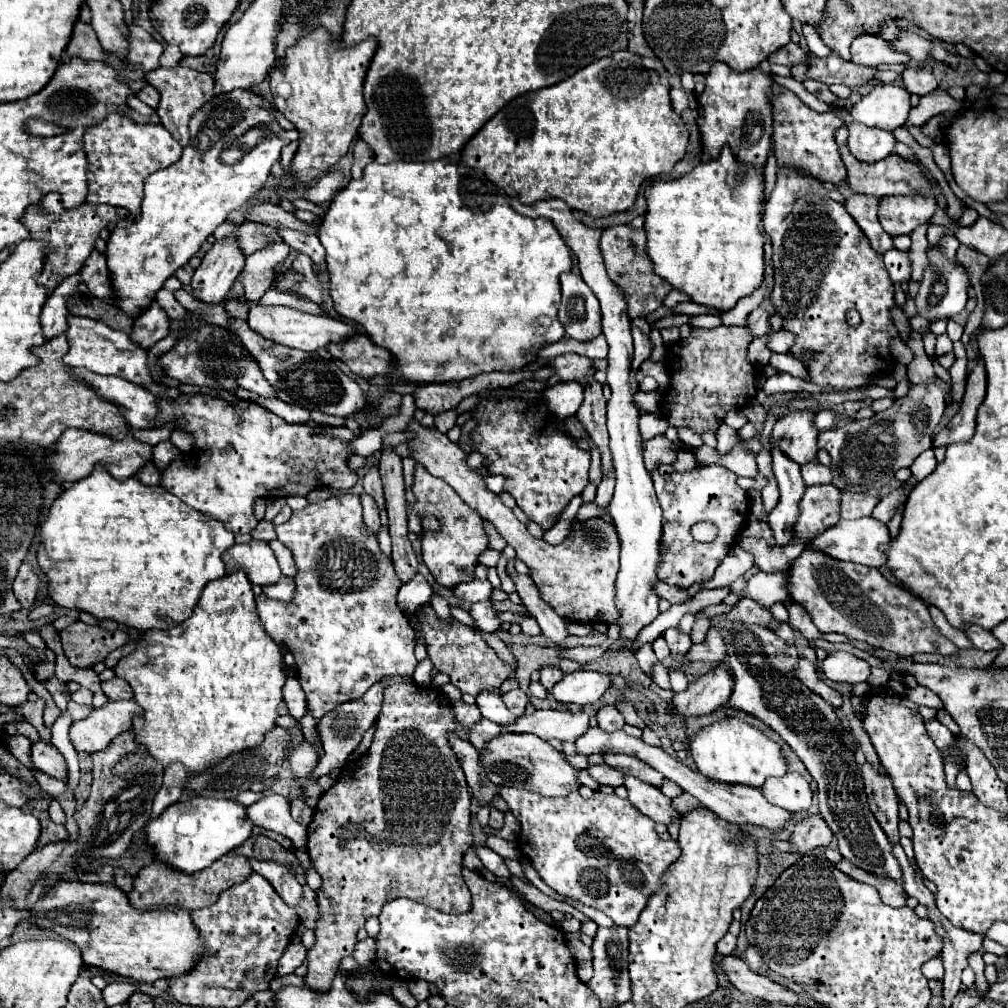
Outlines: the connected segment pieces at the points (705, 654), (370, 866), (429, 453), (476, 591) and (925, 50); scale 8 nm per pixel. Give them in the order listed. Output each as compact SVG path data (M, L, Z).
M709 629L705 641L699 643L699 645L691 645L689 653L685 655L685 659L689 663L693 663L693 661L713 661L713 663L717 663L717 661L725 661L725 657L727 657L725 643L723 643L721 633L717 629Z
M395 681L391 683L387 689L385 689L385 699L383 699L383 709L377 717L377 731L375 731L375 739L369 747L369 751L349 763L345 763L345 769L341 769L339 777L337 777L337 783L325 791L319 799L319 805L315 809L315 815L313 815L313 821L309 823L307 827L307 835L309 835L309 841L307 841L307 851L309 851L309 857L311 857L311 863L313 863L313 869L321 875L321 889L317 891L317 907L319 907L319 919L317 919L317 925L315 925L315 945L307 951L307 975L305 975L305 985L309 989L315 989L319 993L325 993L329 991L337 971L339 971L339 961L345 957L345 955L351 955L353 953L353 947L357 943L357 931L365 925L367 917L377 917L381 913L381 907L391 901L391 899L397 899L397 897L407 897L407 899L413 899L417 903L423 903L423 905L429 905L433 909L439 909L439 911L445 911L445 913L465 913L469 911L471 907L471 893L461 877L461 861L463 861L463 853L473 845L473 833L471 833L471 793L469 793L469 787L467 787L467 781L465 781L465 773L447 741L447 733L449 731L455 731L457 735L465 737L467 739L467 729L465 725L459 725L455 719L453 719L453 713L451 713L451 707L447 703L447 699L441 699L441 705L423 705L421 701L425 699L425 695L421 693L421 689L409 681Z
M415 419L409 421L407 431L415 437L407 441L411 457L421 463L433 477L443 479L453 491L483 519L491 521L497 531L509 545L515 547L517 559L521 559L529 567L529 575L541 591L541 597L549 601L555 613L569 621L581 623L615 623L617 607L615 607L615 575L619 569L619 541L615 527L601 519L589 519L583 525L573 523L571 537L567 537L561 545L549 545L543 539L535 539L523 523L517 521L513 511L501 503L501 499L485 487L483 475L475 469L467 467L467 455L459 449L459 445L451 443L447 435L439 433L435 427L423 427Z
M469 581L453 587L453 595L463 603L477 603L477 601L489 599L491 589L493 585L489 581Z
M901 31L901 37L899 41L893 41L891 43L895 49L901 49L905 53L911 53L911 59L915 61L925 61L929 59L929 47L931 43L915 33L909 33L909 31Z

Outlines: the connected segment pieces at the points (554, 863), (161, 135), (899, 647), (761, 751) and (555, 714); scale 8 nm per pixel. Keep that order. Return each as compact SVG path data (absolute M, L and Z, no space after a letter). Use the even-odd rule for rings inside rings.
M501 787L499 795L505 799L509 811L521 825L517 847L529 857L539 877L559 895L577 899L603 911L615 921L615 925L633 927L637 923L649 895L661 887L665 869L681 855L677 841L661 841L655 833L655 823L643 813L637 813L637 809L633 809L627 799L619 799L615 793L607 795L603 791L595 791L591 799L583 799L577 791L565 797L543 797L525 789Z
M109 113L99 125L91 125L83 133L83 151L87 155L87 203L97 205L113 205L113 207L125 207L133 217L139 215L141 201L143 201L143 183L145 179L169 165L173 165L181 153L183 147L171 137L169 131L163 129L163 125L153 123L133 123L125 115Z
M805 549L789 569L791 599L803 605L823 633L841 633L899 657L915 653L957 655L959 649L939 633L927 605L909 591L889 583L879 569L843 563L821 551Z
M725 717L711 727L701 729L691 741L691 757L703 777L719 783L763 787L767 777L783 777L787 773L787 765L779 745L773 743L765 733L737 717Z
M535 711L531 715L519 715L507 729L513 733L533 733L545 741L575 741L587 731L589 715L571 711Z

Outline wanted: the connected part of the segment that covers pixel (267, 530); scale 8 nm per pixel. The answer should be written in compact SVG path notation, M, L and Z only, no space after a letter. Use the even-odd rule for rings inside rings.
M261 519L261 521L259 521L259 525L251 531L251 537L253 537L253 539L261 539L261 541L271 541L271 539L275 539L277 535L275 535L273 523L271 523L271 521Z

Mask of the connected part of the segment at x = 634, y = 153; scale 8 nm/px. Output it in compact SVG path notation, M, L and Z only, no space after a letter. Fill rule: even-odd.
M617 51L609 57L603 57L601 61L595 61L591 65L587 65L585 69L577 71L573 77L553 85L553 87L545 87L545 89L539 89L535 93L529 93L527 99L523 101L523 97L519 99L513 99L511 103L507 103L493 119L487 121L487 125L475 133L475 137L471 137L461 153L461 161L473 169L481 169L485 171L485 175L499 185L501 191L505 191L505 195L509 197L515 197L519 199L521 203L525 205L531 205L535 201L541 201L541 199L549 199L549 197L555 197L555 199L563 199L571 209L577 209L577 211L583 211L591 217L607 217L607 215L613 215L613 213L621 213L621 211L627 211L633 203L635 203L635 197L637 197L637 191L641 187L641 183L649 177L655 177L655 175L665 175L665 173L671 173L673 165L677 161L683 159L685 155L685 147L687 147L687 141L689 141L689 131L683 123L683 119L673 111L671 107L671 97L669 97L669 87L665 87L659 79L659 75L653 71L653 69L645 69L643 67L643 61L639 55L635 53L629 53L629 51Z

